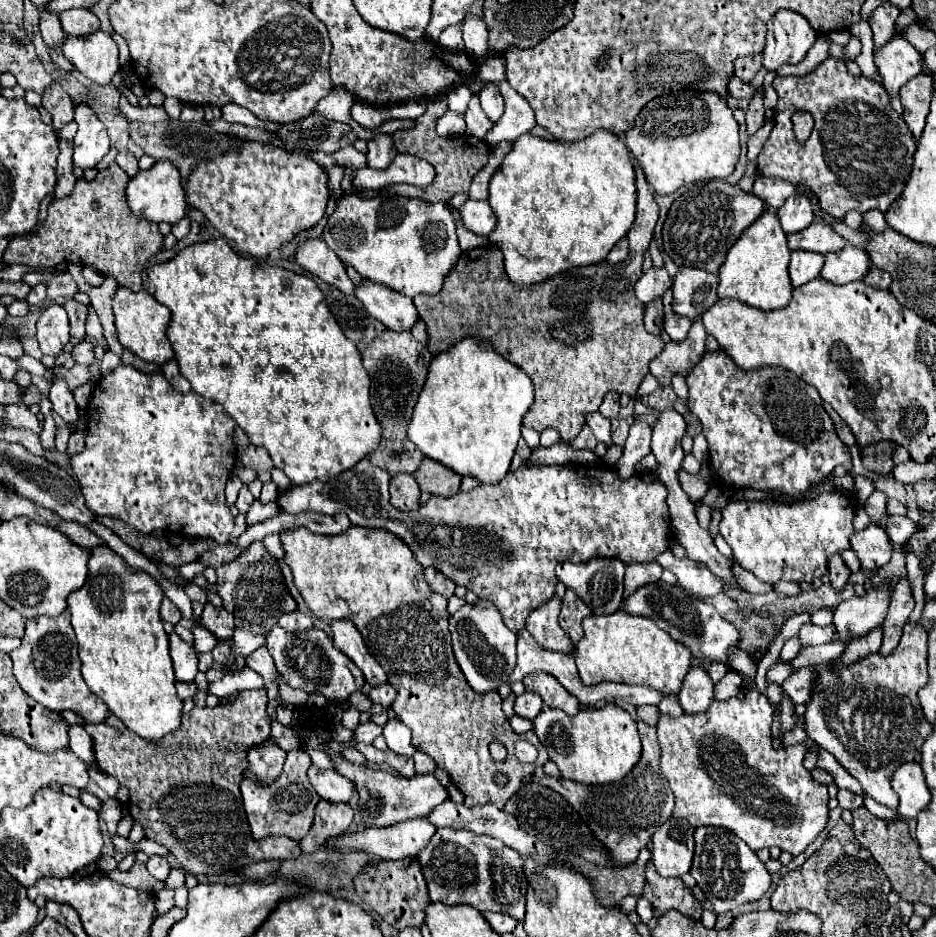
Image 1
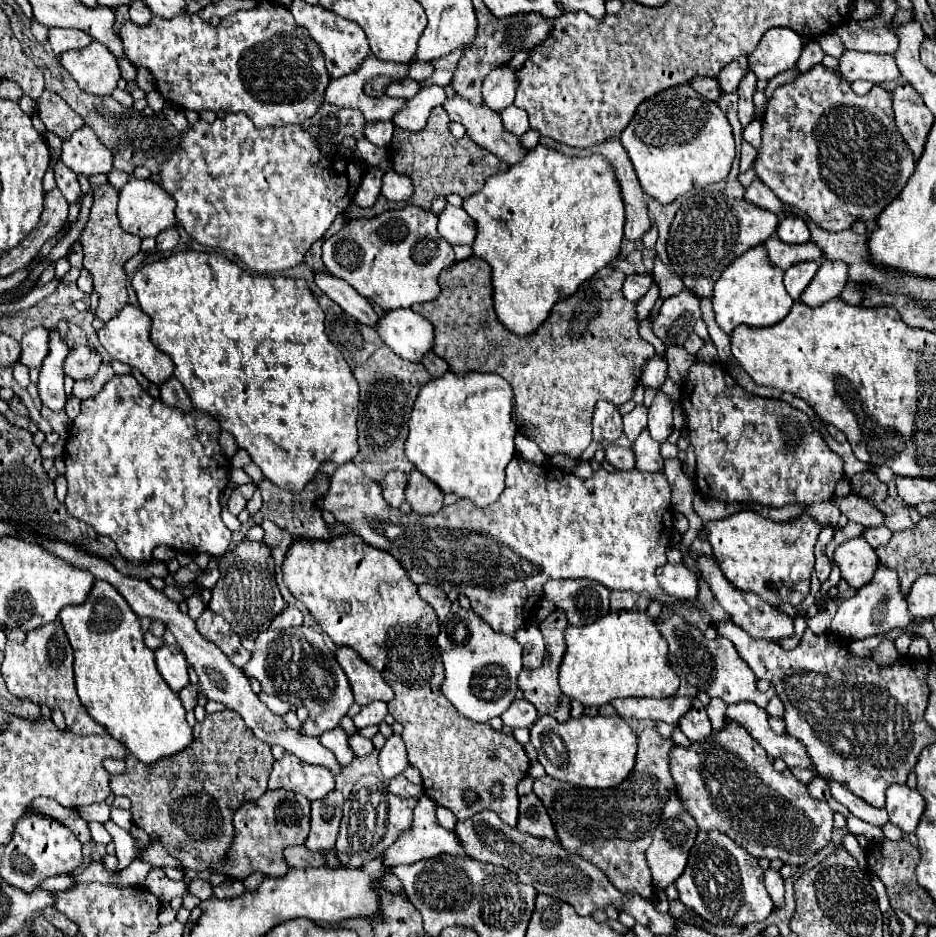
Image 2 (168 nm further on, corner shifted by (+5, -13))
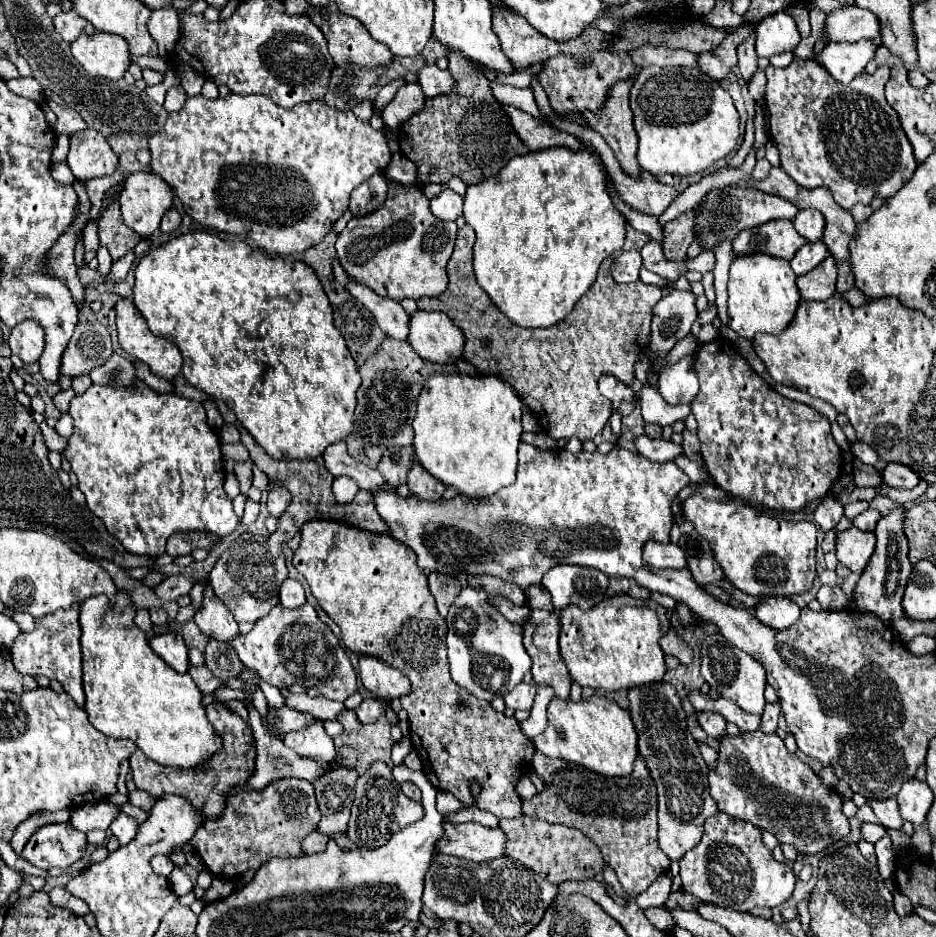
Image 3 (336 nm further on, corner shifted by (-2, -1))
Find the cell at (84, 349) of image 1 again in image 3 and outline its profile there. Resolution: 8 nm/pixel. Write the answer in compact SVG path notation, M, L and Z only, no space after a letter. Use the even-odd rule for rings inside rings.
M79 323L61 359L63 375L83 375L103 365L113 353L109 331L101 323Z

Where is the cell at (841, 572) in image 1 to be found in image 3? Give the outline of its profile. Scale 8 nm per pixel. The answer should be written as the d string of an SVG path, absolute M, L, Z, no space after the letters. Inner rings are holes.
M825 497L823 503L821 503L821 505L815 509L815 513L813 513L815 523L817 523L823 531L833 529L833 527L839 523L841 517L843 517L843 507L841 507L833 497Z

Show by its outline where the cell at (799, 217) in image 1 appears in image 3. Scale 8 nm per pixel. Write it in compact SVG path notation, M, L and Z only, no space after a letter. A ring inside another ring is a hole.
M799 209L799 213L793 219L793 225L795 225L799 235L807 237L809 241L819 241L821 235L823 235L825 219L815 209Z

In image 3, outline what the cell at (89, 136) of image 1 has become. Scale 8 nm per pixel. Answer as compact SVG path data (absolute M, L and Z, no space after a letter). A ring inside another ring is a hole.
M85 129L83 133L69 135L71 149L67 165L71 167L75 179L87 181L101 175L111 175L117 169L117 155L109 141L95 133L95 129Z

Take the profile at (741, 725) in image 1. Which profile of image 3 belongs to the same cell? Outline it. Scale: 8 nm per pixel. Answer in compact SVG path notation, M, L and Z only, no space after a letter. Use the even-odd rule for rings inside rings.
M757 729L755 733L721 737L715 769L709 769L707 781L711 797L715 799L719 811L727 813L729 817L739 817L741 821L751 821L759 829L771 831L781 845L789 843L803 855L819 853L821 849L829 847L831 843L843 839L849 833L849 823L847 817L841 813L841 799L835 789L823 785L807 763L787 753L783 739L779 739L775 733L769 735Z

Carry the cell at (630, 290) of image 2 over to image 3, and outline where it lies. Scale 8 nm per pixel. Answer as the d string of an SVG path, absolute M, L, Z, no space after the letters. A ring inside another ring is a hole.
M623 251L615 259L615 265L611 267L611 275L617 283L633 283L639 279L641 267L643 265L641 265L639 251Z

